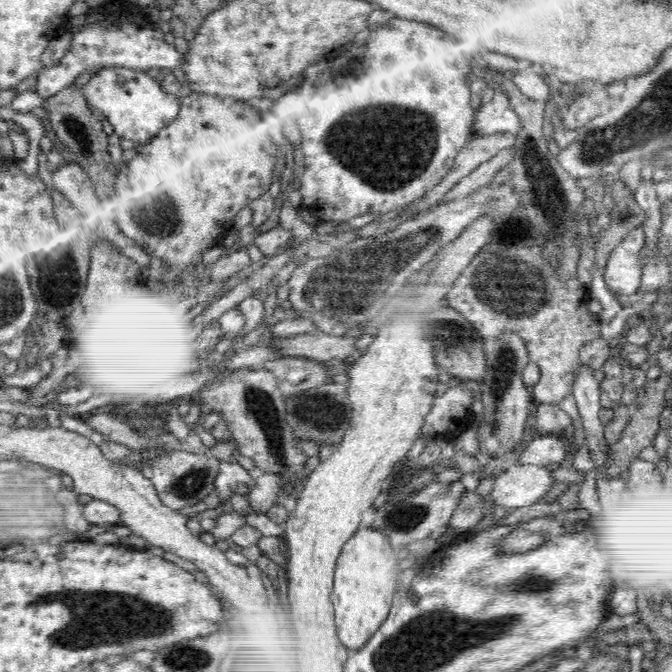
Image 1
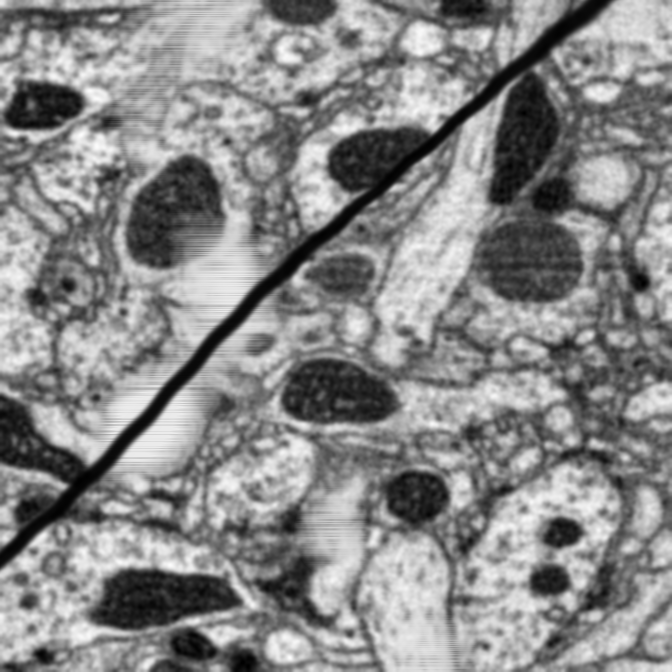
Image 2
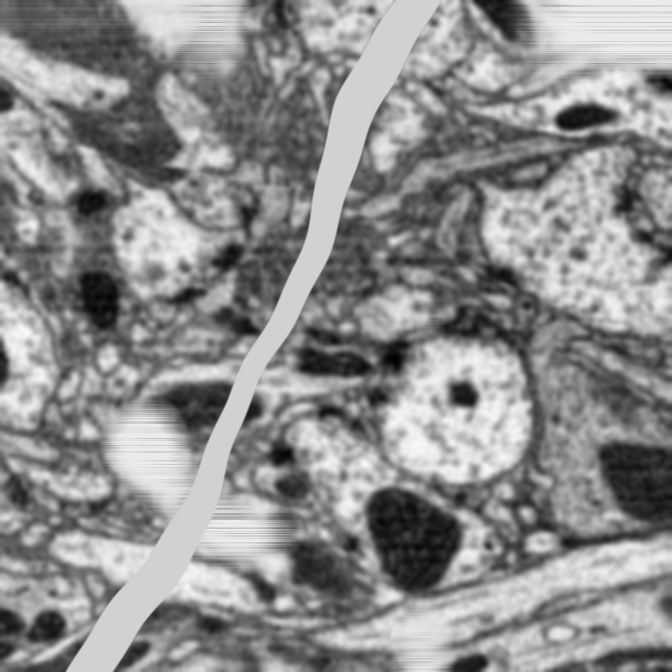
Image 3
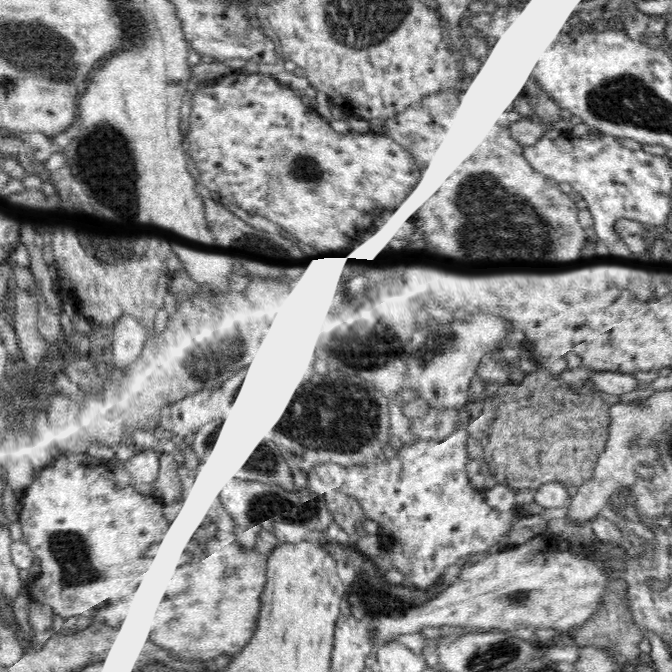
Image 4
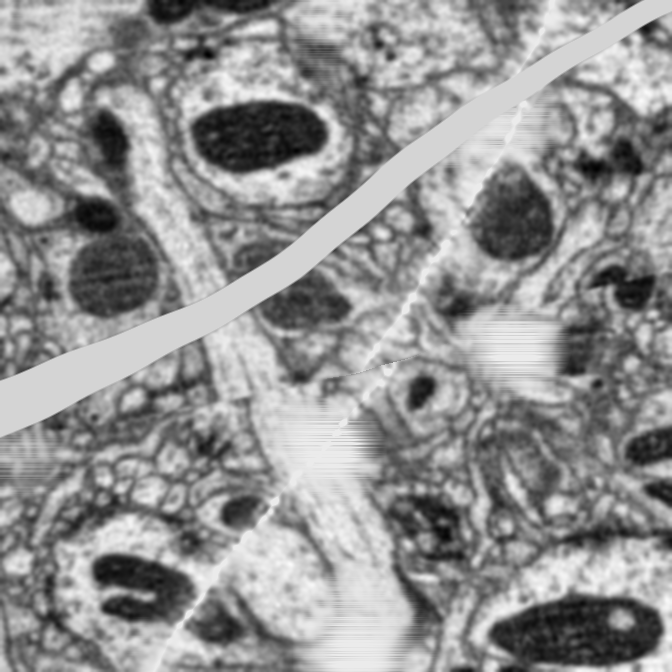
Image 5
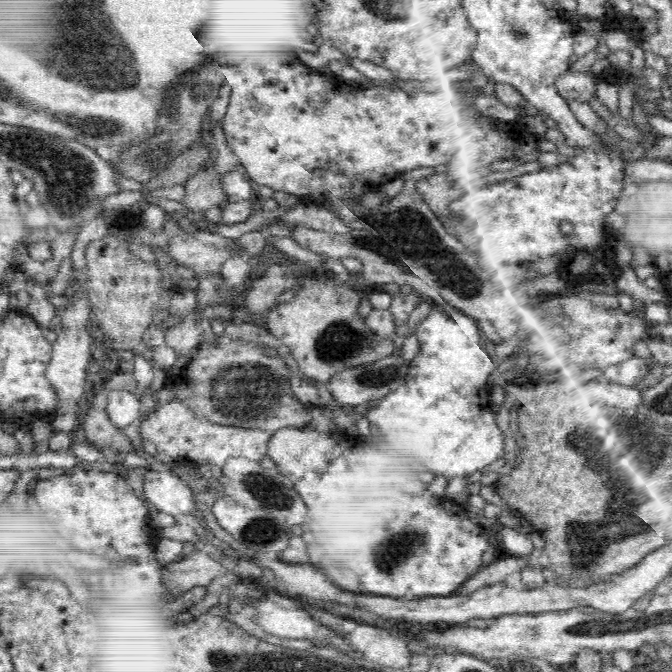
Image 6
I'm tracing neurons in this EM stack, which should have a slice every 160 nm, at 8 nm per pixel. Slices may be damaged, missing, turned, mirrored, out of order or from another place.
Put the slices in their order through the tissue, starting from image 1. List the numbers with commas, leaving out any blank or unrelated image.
1, 5, 2, 4, 6, 3

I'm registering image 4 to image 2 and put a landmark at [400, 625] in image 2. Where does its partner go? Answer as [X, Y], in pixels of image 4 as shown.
[312, 620]

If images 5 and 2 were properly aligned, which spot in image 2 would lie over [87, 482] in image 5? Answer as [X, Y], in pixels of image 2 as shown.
[594, 445]

